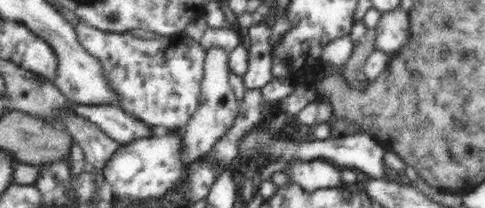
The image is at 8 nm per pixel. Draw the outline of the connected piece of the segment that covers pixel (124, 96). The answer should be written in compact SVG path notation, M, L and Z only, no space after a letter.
M83 19L75 23L79 44L100 61L100 72L114 94L115 106L148 130L177 129L187 124L197 110L204 77L205 49L198 42L183 32L143 39L92 28Z

